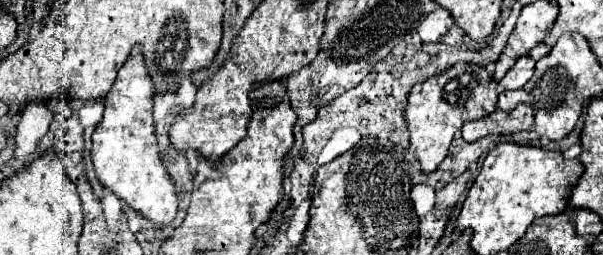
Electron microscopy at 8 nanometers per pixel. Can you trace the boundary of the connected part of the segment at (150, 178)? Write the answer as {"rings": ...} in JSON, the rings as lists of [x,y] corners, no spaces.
{"rings":[[[141,47],[131,49],[129,59],[105,95],[105,113],[93,133],[91,159],[103,187],[127,201],[137,213],[157,225],[169,225],[177,215],[177,191],[167,173],[153,127],[153,81],[149,77]]]}

